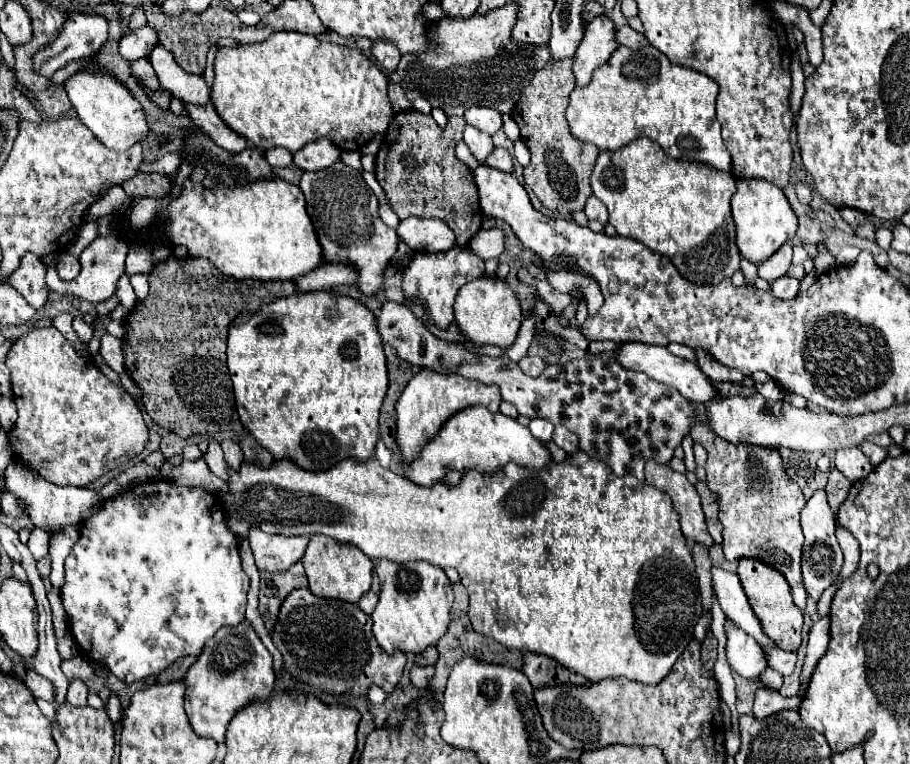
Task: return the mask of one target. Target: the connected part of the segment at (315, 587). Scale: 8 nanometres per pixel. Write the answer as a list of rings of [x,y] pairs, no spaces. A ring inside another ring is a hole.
[[[313,535],[309,539],[307,551],[305,551],[301,563],[305,565],[305,571],[307,571],[309,589],[317,597],[343,599],[349,603],[357,603],[361,599],[361,595],[369,591],[371,581],[373,581],[373,577],[371,577],[373,561],[363,551],[357,551],[357,547],[353,547],[353,545],[333,543],[325,535]]]

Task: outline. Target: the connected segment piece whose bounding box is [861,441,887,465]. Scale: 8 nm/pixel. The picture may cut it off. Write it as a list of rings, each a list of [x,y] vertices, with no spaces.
[[[869,441],[869,445],[865,445],[865,447],[861,447],[861,449],[863,449],[863,453],[867,455],[867,459],[873,461],[873,465],[881,463],[883,459],[887,459],[887,449],[883,449],[883,447],[879,447],[879,445],[871,443],[871,441]]]

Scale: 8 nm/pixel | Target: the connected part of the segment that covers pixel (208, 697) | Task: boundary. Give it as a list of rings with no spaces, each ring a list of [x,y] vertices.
[[[245,619],[239,625],[223,627],[209,639],[185,677],[185,711],[197,735],[225,741],[225,729],[229,719],[247,703],[255,699],[267,699],[273,691],[275,673],[273,657],[261,643],[259,635]]]

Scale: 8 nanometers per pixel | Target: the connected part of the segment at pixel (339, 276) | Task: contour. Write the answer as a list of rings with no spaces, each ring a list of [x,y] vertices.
[[[323,263],[309,271],[307,275],[299,275],[293,279],[297,291],[317,291],[317,289],[331,289],[333,285],[351,285],[355,283],[357,273],[345,265],[329,265]]]

